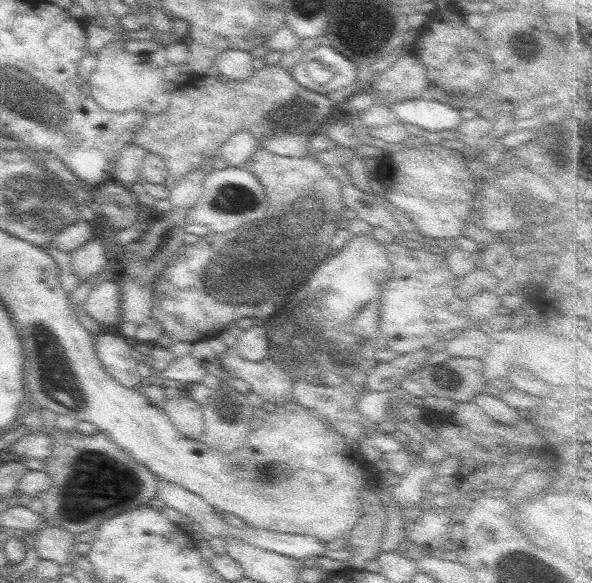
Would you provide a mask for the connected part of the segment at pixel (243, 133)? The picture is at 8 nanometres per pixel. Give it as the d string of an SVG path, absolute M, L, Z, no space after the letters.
M237 130L221 147L219 160L226 162L228 167L246 167L258 150L259 141L250 130Z

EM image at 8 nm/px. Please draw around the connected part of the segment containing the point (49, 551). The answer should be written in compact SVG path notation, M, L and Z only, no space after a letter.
M42 526L35 531L37 534L35 549L42 559L50 559L62 564L70 564L70 552L78 542L75 535L72 535L64 528L56 526Z

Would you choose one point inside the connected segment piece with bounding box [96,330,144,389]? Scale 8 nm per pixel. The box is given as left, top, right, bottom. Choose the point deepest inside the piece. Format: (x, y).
(114, 351)

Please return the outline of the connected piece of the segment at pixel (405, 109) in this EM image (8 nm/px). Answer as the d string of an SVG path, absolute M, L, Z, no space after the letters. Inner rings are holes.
M408 100L390 106L402 122L416 124L430 132L444 132L462 124L460 110L438 100Z

